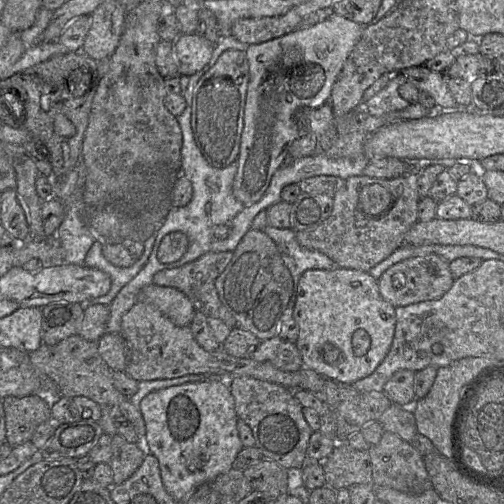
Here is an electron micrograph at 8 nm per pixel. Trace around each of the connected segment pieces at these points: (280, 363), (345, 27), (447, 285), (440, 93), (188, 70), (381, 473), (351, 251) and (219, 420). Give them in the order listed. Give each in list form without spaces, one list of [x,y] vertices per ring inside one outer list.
[[[279,336],[261,341],[251,358],[269,362],[283,371],[296,371],[304,367],[296,344]]]
[[[333,13],[311,27],[297,28],[283,36],[248,45],[245,53],[249,63],[249,83],[237,158],[238,170],[232,187],[234,197],[245,206],[261,199],[275,172],[286,163],[289,157],[288,148],[301,136],[302,131],[292,120],[293,113],[303,106],[317,109],[329,103],[332,86],[338,79],[347,57],[361,38],[364,28],[365,26],[359,23]]]
[[[426,254],[389,267],[378,279],[378,289],[384,300],[393,307],[399,307],[439,299],[451,288],[453,282],[449,261],[436,254]]]
[[[425,65],[408,67],[401,72],[407,77],[407,82],[431,94],[437,108],[450,108],[457,105],[448,88],[448,75],[445,72],[432,71]]]
[[[180,33],[174,41],[174,55],[180,76],[190,76],[210,60],[214,44],[198,33]]]
[[[385,431],[380,442],[372,445],[367,452],[371,460],[374,486],[388,487],[411,495],[420,495],[433,488],[424,457],[398,435]]]
[[[418,169],[392,179],[351,176],[334,194],[331,215],[313,230],[296,231],[296,238],[301,246],[323,253],[339,267],[368,272],[404,244],[406,233],[418,221],[419,200]]]
[[[209,377],[204,381],[152,391],[141,400],[139,409],[146,426],[143,445],[158,459],[163,486],[178,503],[197,486],[234,467],[243,445],[237,428],[235,401],[225,378]]]

